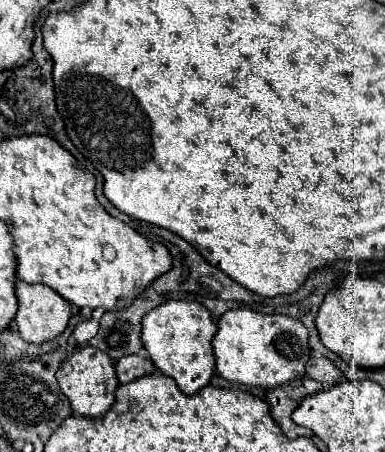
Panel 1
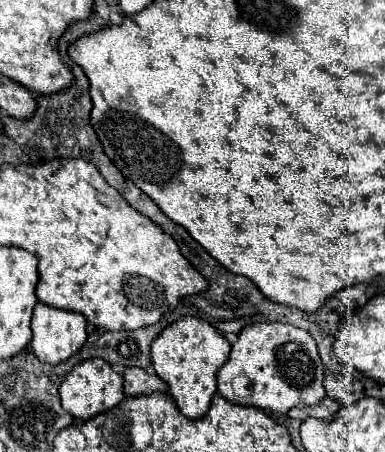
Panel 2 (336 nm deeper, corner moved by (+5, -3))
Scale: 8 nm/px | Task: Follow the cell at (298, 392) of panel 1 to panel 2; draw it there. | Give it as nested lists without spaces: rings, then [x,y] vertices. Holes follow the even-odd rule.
[[[324,397],[320,403],[312,405],[312,407],[302,407],[302,409],[292,409],[288,411],[288,417],[292,419],[306,419],[306,417],[318,417],[318,419],[334,419],[336,411],[340,409],[340,403],[330,399],[330,397]]]

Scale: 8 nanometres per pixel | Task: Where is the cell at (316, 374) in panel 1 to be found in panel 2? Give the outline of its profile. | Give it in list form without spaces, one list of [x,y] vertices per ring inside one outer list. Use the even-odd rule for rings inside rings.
[[[326,373],[324,377],[324,389],[326,389],[326,395],[336,399],[338,403],[342,405],[348,405],[348,403],[356,403],[358,399],[364,397],[364,387],[362,383],[356,379],[356,387],[352,383],[350,377],[344,377],[344,375],[332,375],[332,373]]]

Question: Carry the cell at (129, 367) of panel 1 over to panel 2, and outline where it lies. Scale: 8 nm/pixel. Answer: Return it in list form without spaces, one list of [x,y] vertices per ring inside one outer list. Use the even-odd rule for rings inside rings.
[[[128,367],[124,371],[124,393],[126,397],[130,395],[144,395],[144,393],[154,393],[154,391],[166,391],[166,383],[140,367]]]

